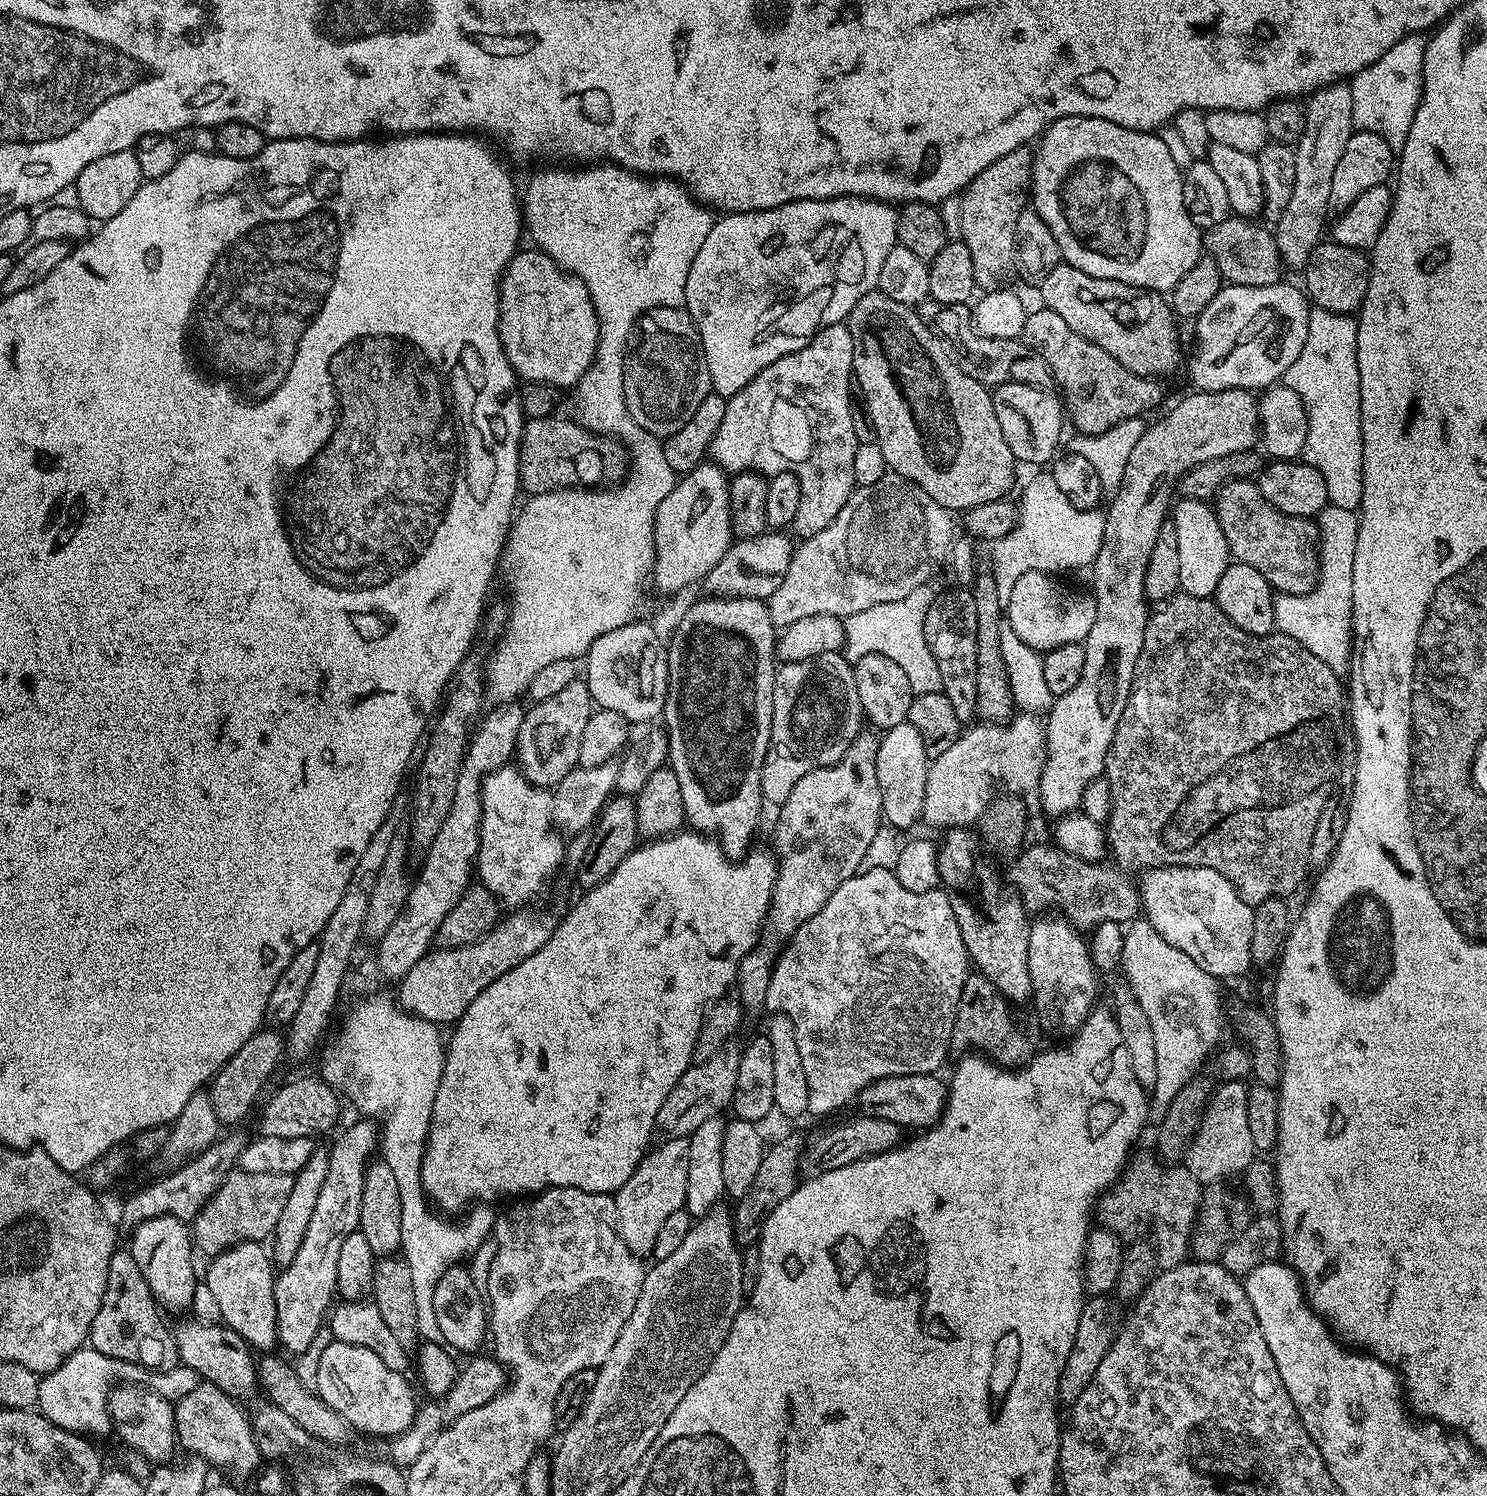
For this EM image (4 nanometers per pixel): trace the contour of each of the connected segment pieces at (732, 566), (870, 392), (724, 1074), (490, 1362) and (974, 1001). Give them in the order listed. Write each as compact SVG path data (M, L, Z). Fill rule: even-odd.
M765 530L745 540L737 539L726 550L726 554L718 558L718 566L714 566L704 576L702 587L708 591L705 593L712 598L749 596L755 600L767 601L774 594L774 590L782 586L782 578L790 566L794 551L793 541L788 541L784 535L780 530Z
M873 290L867 292L862 298L858 298L858 302L852 313L849 314L846 323L854 338L852 375L858 382L858 386L862 386L867 419L874 426L876 445L882 450L882 458L886 458L889 469L899 479L909 480L912 484L917 484L922 490L926 490L926 494L930 494L930 498L934 498L934 502L938 502L938 506L948 509L949 513L952 514L963 514L974 506L982 506L982 502L1005 499L1009 495L1008 491L1011 490L1012 483L1016 480L1018 461L1010 450L1010 446L1006 446L1006 438L1002 438L1002 426L998 426L998 414L994 414L992 392L985 385L967 376L953 357L952 360L948 357L949 349L946 347L945 341L922 322L919 311L902 302L894 302L894 298L882 294L879 290Z
M736 1042L723 1044L719 1050L710 1058L693 1063L678 1078L674 1090L662 1102L662 1110L658 1110L656 1119L656 1132L661 1137L672 1139L682 1139L691 1136L706 1118L714 1118L721 1115L729 1107L734 1098L734 1090L738 1086L738 1062L740 1061L741 1045Z
M476 1354L468 1365L459 1369L454 1386L439 1398L429 1399L429 1404L421 1403L416 1410L414 1422L405 1432L399 1436L393 1436L387 1441L388 1453L387 1459L397 1466L411 1466L417 1458L431 1444L432 1440L438 1435L443 1428L453 1424L462 1414L470 1410L478 1410L478 1406L486 1406L493 1398L503 1390L504 1385L509 1383L510 1376L503 1364L491 1355Z
M982 974L969 975L962 986L960 1008L954 1018L951 1051L964 1054L969 1050L975 1050L1009 1070L1027 1065L1037 1051L1038 1045L1034 1037L1027 1036L1020 1029L1020 1024L1012 1011L1013 1005L996 989L994 982L990 982Z

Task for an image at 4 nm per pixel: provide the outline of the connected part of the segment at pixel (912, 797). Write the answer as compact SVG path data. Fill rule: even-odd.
M906 722L887 729L879 737L879 741L876 769L878 770L878 786L882 790L883 819L896 830L912 828L915 826L916 820L918 824L918 813L923 811L930 758L922 750L922 737L918 735L918 730L914 730L914 726L910 726Z

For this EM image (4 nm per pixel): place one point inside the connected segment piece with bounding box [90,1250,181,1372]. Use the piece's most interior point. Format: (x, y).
(128, 1326)

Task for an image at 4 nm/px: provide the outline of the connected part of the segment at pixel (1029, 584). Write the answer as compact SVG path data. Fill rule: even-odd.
M1027 572L1013 579L1012 589L1006 597L1006 624L1014 630L1014 634L1018 634L1018 638L1022 638L1022 642L1026 642L1026 646L1047 650L1063 644L1081 643L1090 634L1090 626L1094 626L1096 613L1095 595L1087 591L1079 592L1076 588L1067 588L1060 580L1063 579L1047 572Z

